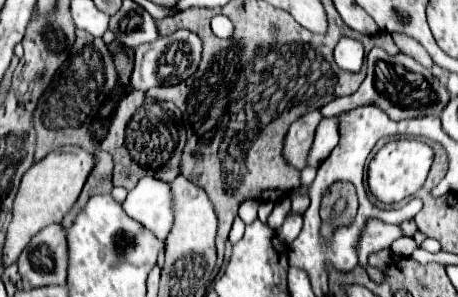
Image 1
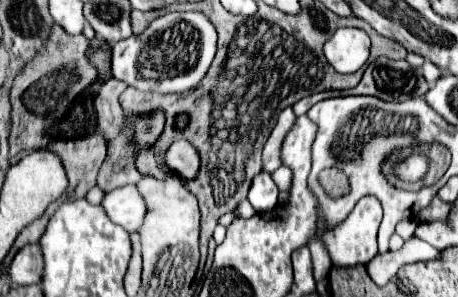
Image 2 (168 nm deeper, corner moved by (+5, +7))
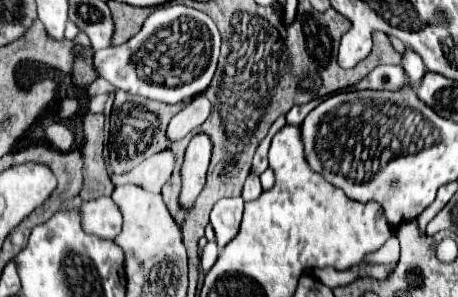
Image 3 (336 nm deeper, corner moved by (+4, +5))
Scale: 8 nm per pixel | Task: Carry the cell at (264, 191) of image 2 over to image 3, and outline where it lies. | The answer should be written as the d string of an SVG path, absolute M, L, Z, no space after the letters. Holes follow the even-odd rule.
M250 174L246 184L244 184L244 190L242 190L242 198L248 202L248 200L254 200L258 198L258 194L262 194L262 186L260 186L260 178L256 174Z

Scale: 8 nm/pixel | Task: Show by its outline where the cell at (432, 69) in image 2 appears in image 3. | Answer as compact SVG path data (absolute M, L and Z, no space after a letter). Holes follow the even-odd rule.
M406 48L406 52L402 54L402 68L414 86L422 80L422 74L426 74L426 68L422 66L422 58L418 58L418 54L410 48Z

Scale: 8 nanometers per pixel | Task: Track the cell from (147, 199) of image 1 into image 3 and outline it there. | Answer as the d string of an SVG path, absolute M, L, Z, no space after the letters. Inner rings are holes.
M108 196L82 202L80 220L86 234L94 234L104 240L114 240L118 230L122 230L122 214Z

